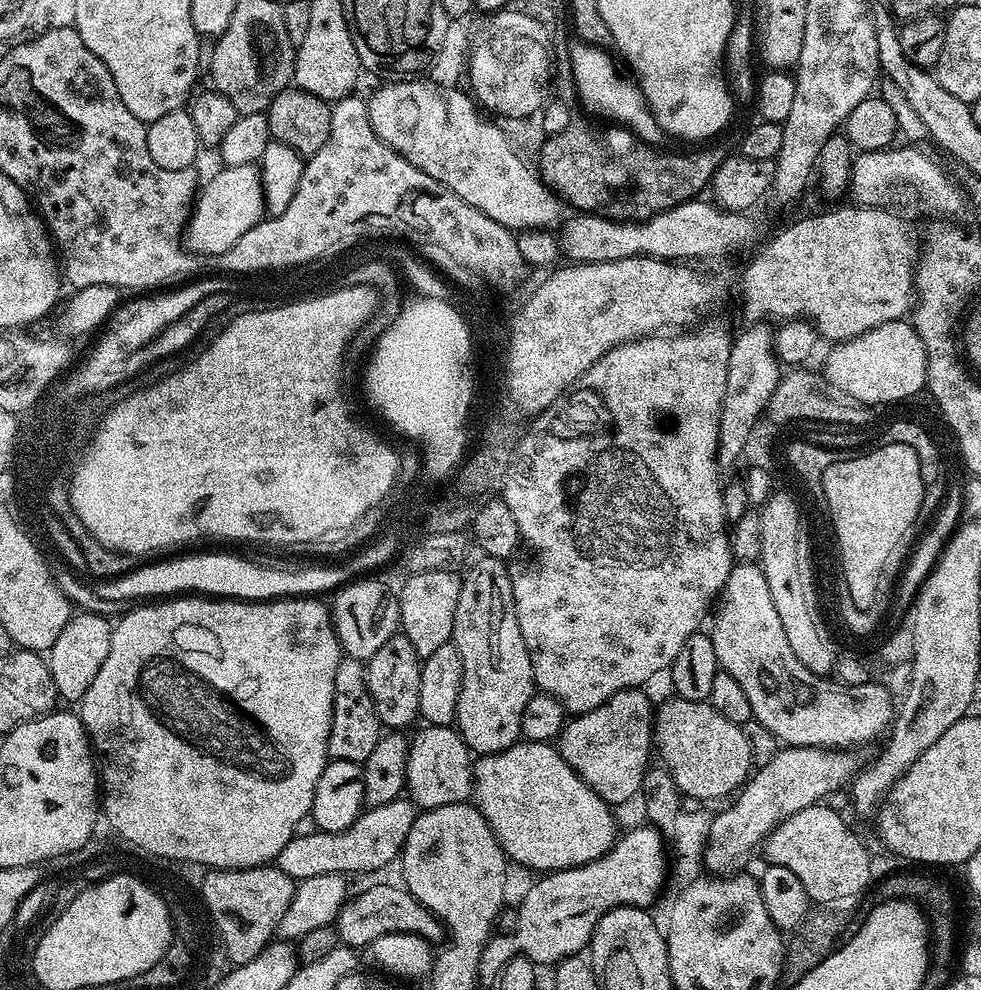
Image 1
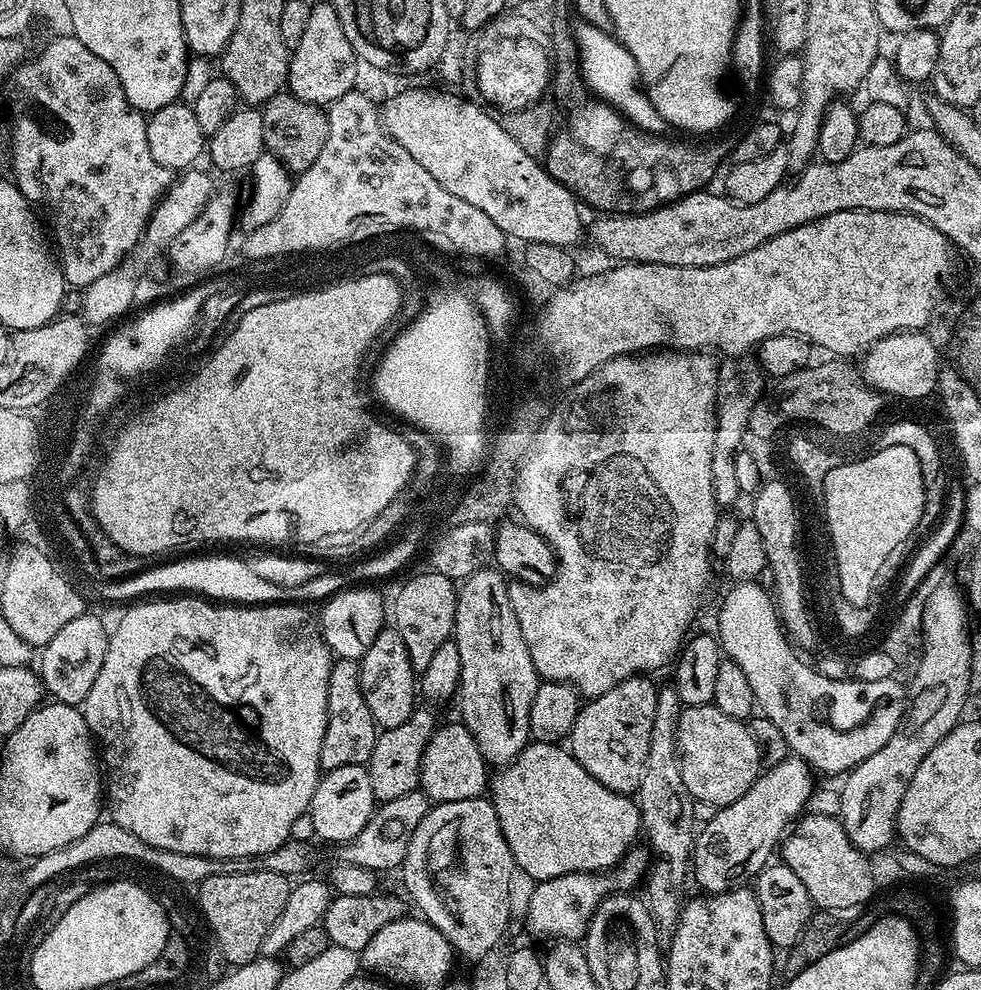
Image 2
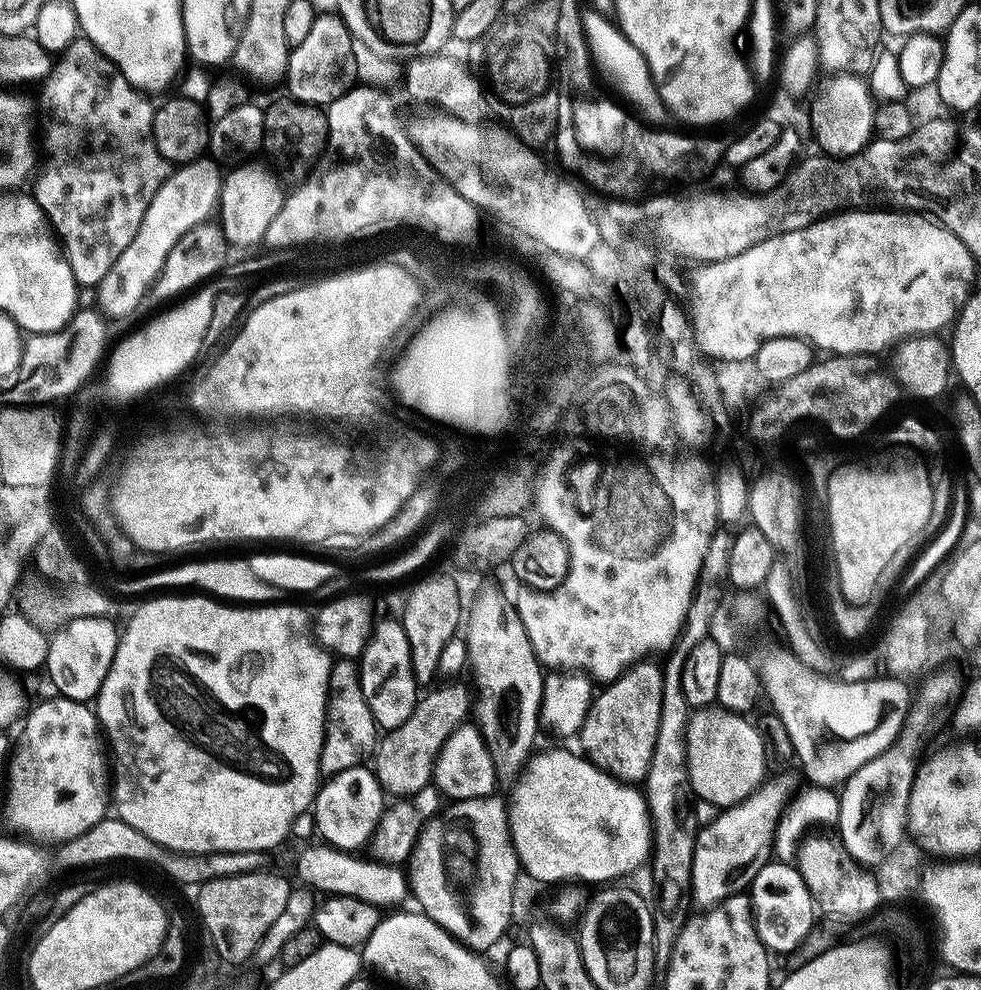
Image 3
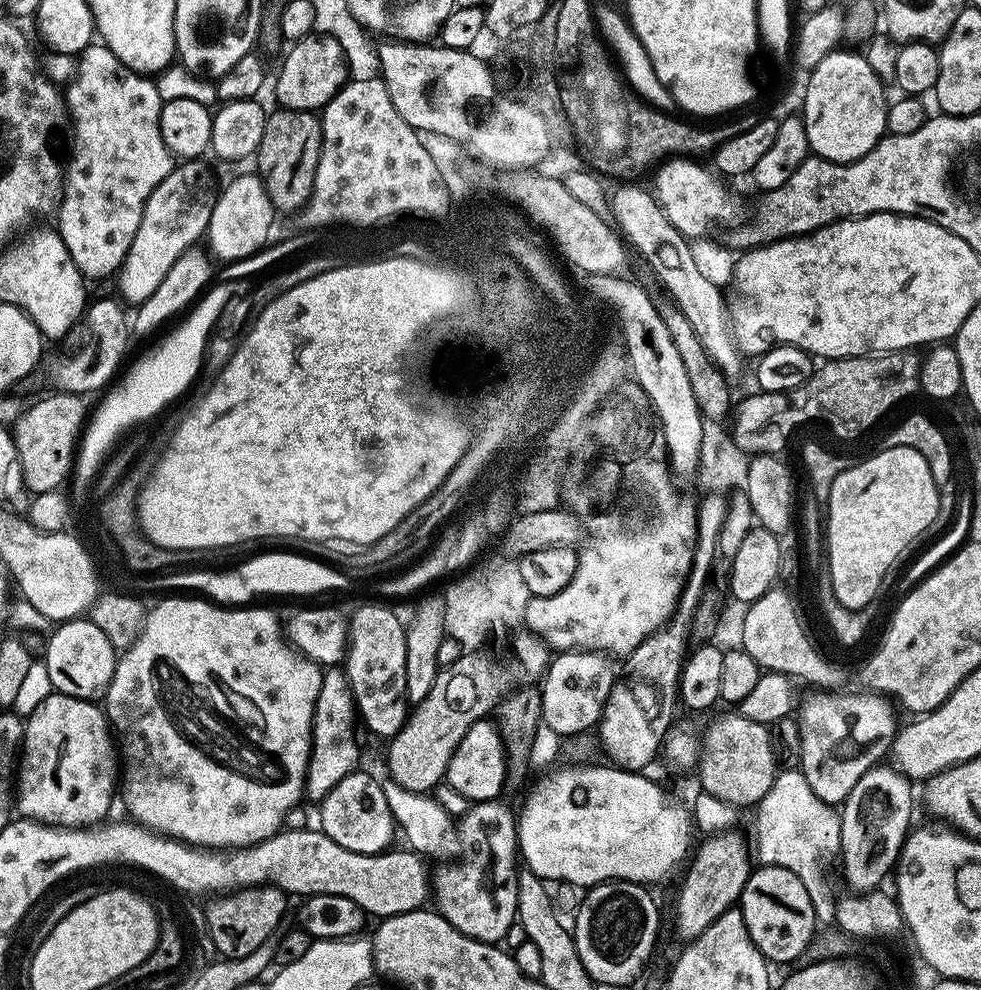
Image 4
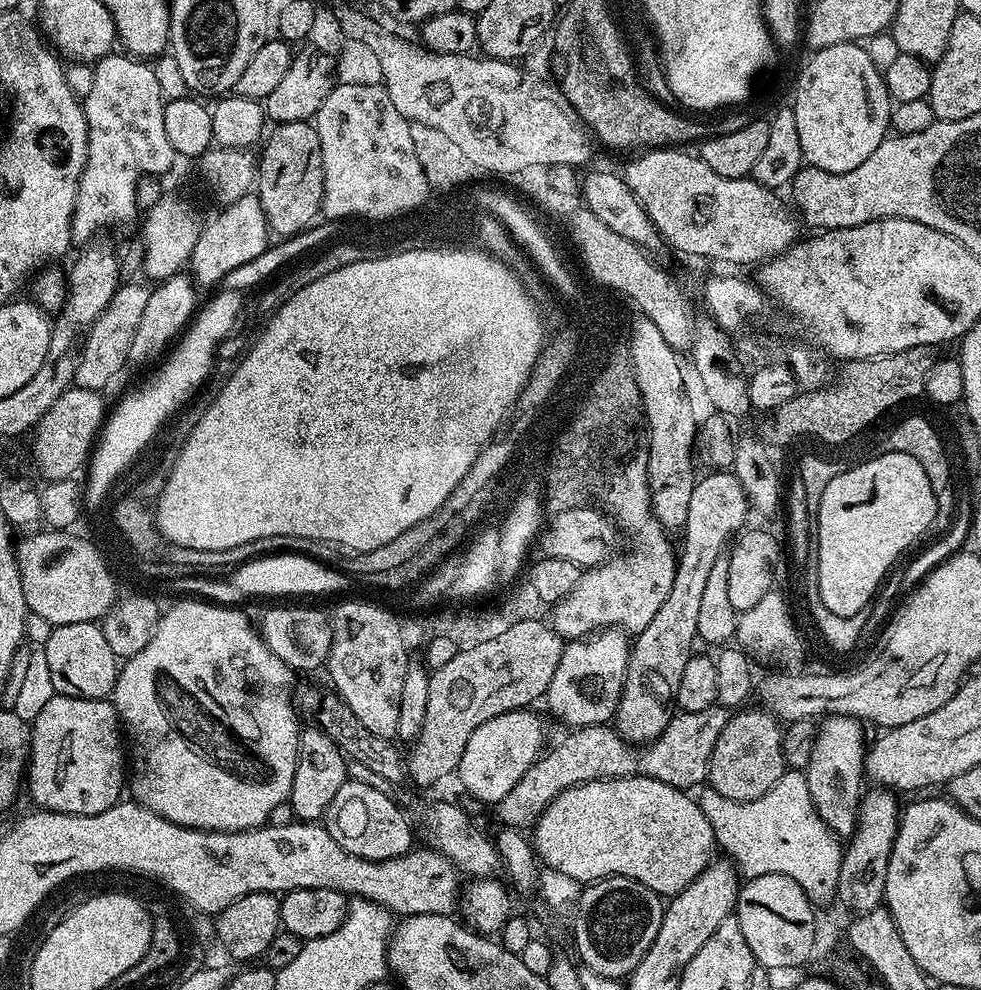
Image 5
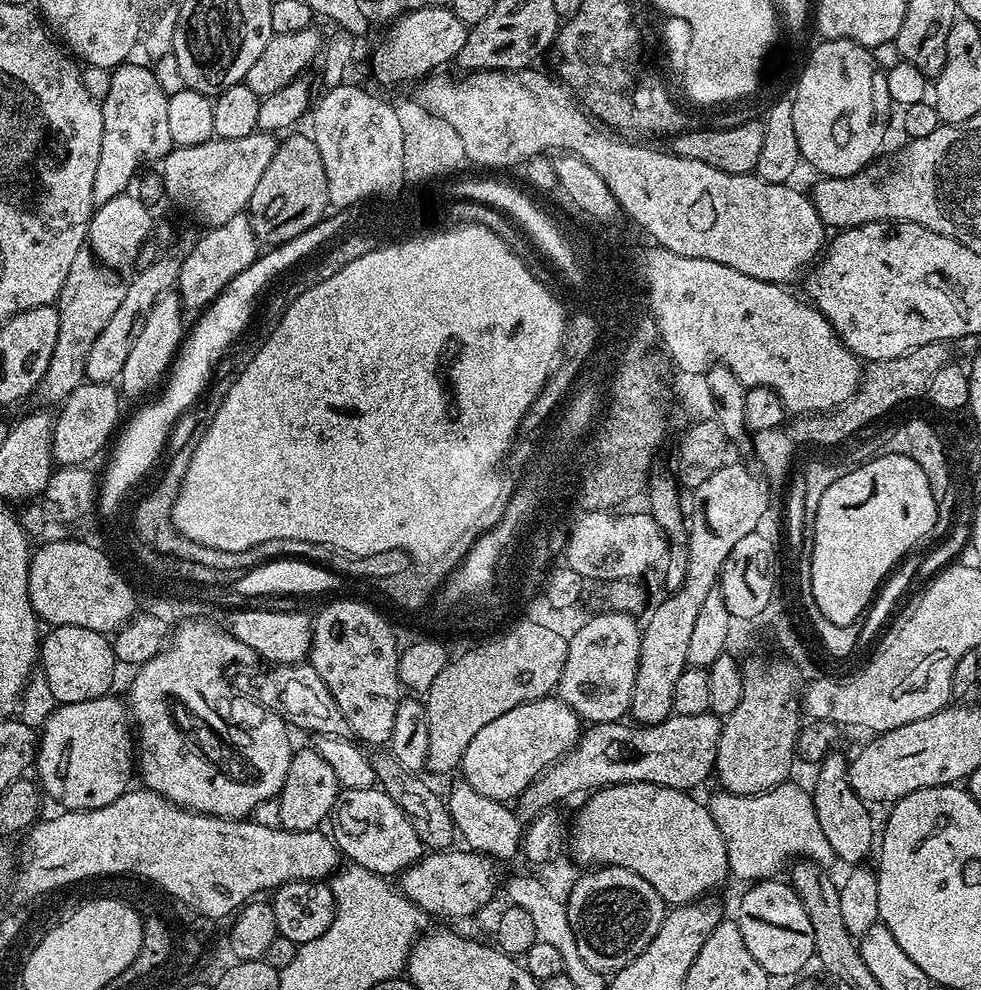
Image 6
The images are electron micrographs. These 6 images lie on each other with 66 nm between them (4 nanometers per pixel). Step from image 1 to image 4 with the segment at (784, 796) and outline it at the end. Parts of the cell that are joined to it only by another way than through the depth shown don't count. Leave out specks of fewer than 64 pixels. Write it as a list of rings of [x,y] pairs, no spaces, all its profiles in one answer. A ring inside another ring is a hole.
[[[709,835],[700,850],[698,848],[695,851],[691,861],[693,864],[684,876],[680,897],[676,900],[676,932],[684,942],[691,942],[701,936],[727,908],[733,907],[753,874],[754,860],[749,845],[748,848],[744,845],[742,837],[730,835]]]

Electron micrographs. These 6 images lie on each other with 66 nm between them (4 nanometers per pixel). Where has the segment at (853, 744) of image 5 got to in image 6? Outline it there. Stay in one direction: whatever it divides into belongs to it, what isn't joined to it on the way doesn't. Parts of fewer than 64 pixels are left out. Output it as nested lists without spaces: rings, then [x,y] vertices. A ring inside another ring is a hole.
[[[832,751],[825,756],[818,765],[820,773],[816,776],[816,785],[810,788],[814,810],[817,812],[818,826],[821,833],[826,836],[827,842],[832,847],[832,855],[838,861],[845,860],[848,866],[856,866],[868,856],[868,851],[873,851],[874,836],[872,840],[872,816],[869,805],[861,800],[850,786],[848,781],[847,759],[839,756],[839,751]]]

